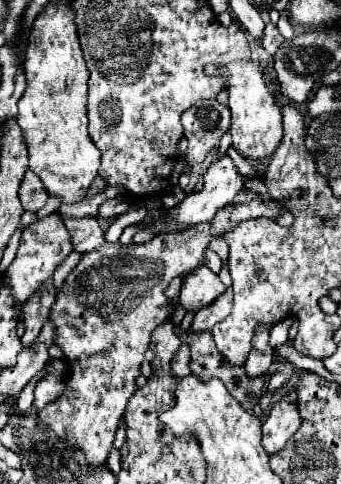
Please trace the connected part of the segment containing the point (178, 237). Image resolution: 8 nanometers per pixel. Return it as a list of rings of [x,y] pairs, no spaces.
[[[242,189],[226,207],[218,209],[218,213],[214,215],[212,221],[190,225],[182,231],[170,231],[170,233],[156,235],[152,241],[148,241],[144,245],[136,245],[136,243],[124,245],[124,257],[120,253],[114,255],[114,247],[112,247],[112,251],[84,253],[80,263],[66,277],[66,281],[50,309],[50,313],[52,313],[50,319],[56,329],[54,343],[66,353],[68,367],[70,367],[70,379],[66,383],[64,393],[56,401],[48,403],[38,413],[38,417],[54,433],[58,433],[68,447],[72,447],[72,445],[80,447],[86,453],[86,459],[92,467],[104,465],[108,459],[118,421],[124,413],[128,399],[138,389],[136,377],[140,375],[140,363],[142,363],[144,353],[150,345],[152,331],[164,323],[168,323],[174,315],[172,301],[164,295],[166,287],[170,285],[170,281],[174,277],[184,277],[186,273],[190,273],[192,269],[196,269],[200,265],[202,253],[208,249],[210,239],[222,237],[224,233],[228,233],[230,229],[234,229],[236,225],[240,225],[248,219],[256,219],[256,217],[276,219],[282,211],[288,211],[288,207],[282,205],[280,201],[274,201],[276,205],[266,205],[266,201],[274,201],[274,199],[270,195]]]

